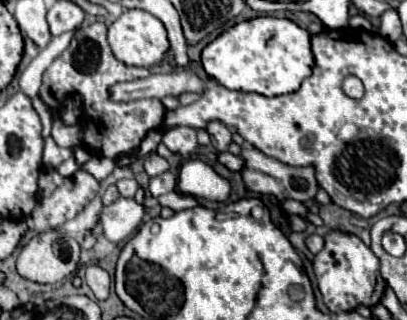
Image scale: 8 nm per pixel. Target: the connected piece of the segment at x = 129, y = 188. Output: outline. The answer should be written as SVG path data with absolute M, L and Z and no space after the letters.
M120 179L116 183L116 187L118 187L122 197L134 197L134 193L138 189L138 183L136 183L136 179Z

